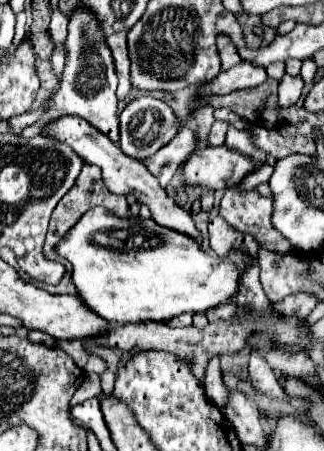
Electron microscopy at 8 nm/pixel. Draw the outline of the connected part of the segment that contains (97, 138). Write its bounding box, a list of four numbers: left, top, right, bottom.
[46,117,200,241]

